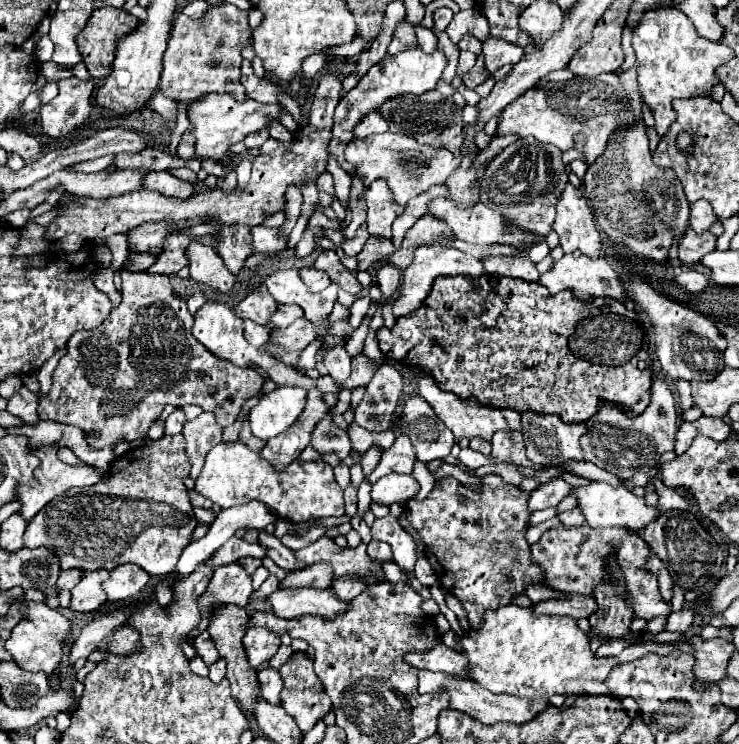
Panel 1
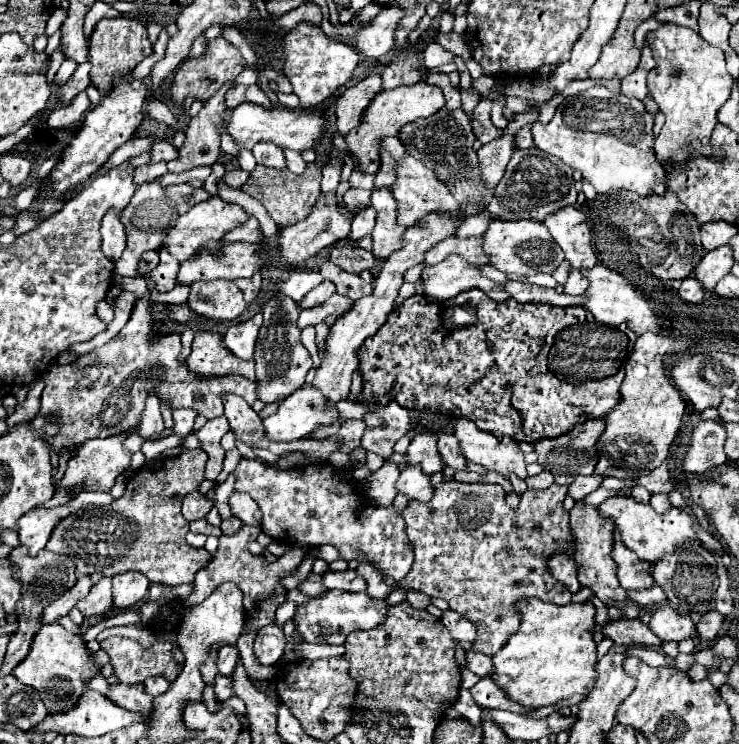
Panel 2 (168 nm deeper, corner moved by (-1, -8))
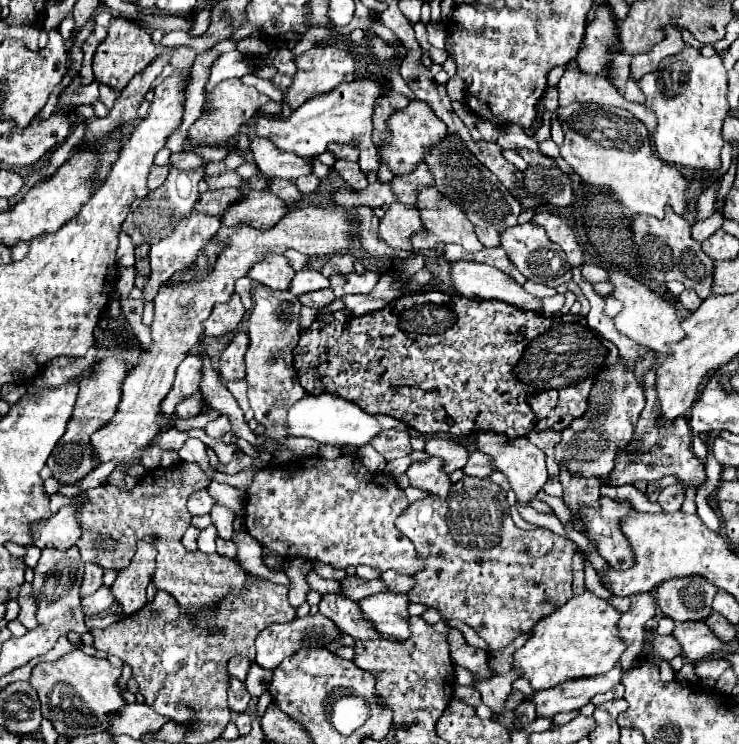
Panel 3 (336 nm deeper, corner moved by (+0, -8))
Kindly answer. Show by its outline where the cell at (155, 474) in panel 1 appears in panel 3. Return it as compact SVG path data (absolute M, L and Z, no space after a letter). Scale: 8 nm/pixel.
M178 462L170 468L162 468L162 476L156 476L156 470L148 470L144 478L132 490L116 490L116 486L100 486L100 494L80 500L78 520L82 522L82 540L84 544L92 542L94 550L88 556L88 562L98 564L104 570L122 570L132 562L136 554L136 542L146 540L158 550L156 570L152 584L158 590L172 594L180 606L186 610L198 610L200 606L212 606L222 596L230 592L242 592L246 572L240 568L236 558L220 554L204 554L200 550L188 552L180 538L190 526L190 514L186 510L186 500L192 492L208 488L210 478L198 464Z

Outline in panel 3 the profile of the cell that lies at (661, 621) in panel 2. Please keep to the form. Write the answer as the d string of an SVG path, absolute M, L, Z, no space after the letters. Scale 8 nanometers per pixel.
M688 620L676 624L672 636L680 642L682 652L690 662L698 662L722 648L722 642L710 632L710 628L706 628L702 620Z

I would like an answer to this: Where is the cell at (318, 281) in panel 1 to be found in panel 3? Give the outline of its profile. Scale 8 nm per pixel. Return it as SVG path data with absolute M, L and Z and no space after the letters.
M324 288L324 290L316 290L316 292L308 292L308 294L302 294L300 296L302 306L314 308L314 310L320 310L320 308L328 306L332 300L334 300L332 288Z

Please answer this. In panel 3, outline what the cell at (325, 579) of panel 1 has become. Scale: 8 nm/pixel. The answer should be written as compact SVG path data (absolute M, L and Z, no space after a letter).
M346 576L344 580L340 580L340 588L342 594L354 602L378 594L378 592L386 592L386 584L382 580L362 580L360 576Z

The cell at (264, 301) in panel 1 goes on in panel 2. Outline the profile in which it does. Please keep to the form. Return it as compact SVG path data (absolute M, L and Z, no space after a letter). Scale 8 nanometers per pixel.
M261 312L255 314L251 320L247 322L239 322L229 326L227 334L223 336L223 344L227 350L231 350L237 358L243 360L251 360L253 358L253 350L255 350L255 340L257 340L257 332L263 324L263 316Z

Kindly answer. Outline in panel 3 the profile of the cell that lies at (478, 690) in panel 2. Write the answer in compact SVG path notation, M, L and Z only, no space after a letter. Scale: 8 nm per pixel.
M616 664L608 674L582 678L582 680L570 680L554 688L534 692L530 698L524 698L524 702L534 702L538 716L552 718L558 712L580 710L584 704L590 702L592 696L612 690L620 682L620 676L622 676L620 664Z

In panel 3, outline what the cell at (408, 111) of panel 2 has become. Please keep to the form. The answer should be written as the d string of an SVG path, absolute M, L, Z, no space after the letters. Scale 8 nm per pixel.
M410 100L406 108L392 112L390 118L386 120L386 126L388 126L386 140L376 148L382 158L382 164L388 166L394 174L410 172L414 164L422 162L422 152L446 136L446 124L434 114L430 104L424 100Z

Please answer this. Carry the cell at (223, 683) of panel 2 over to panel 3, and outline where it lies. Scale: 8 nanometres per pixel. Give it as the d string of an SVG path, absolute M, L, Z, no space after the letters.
M230 678L230 684L228 684L228 704L230 704L230 708L234 712L244 712L248 708L250 694L248 694L244 682Z

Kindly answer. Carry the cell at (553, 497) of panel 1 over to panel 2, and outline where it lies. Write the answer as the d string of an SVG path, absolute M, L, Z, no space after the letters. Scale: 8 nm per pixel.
M596 473L591 476L576 476L569 486L569 496L575 500L585 498L589 492L595 491L601 485L602 476Z

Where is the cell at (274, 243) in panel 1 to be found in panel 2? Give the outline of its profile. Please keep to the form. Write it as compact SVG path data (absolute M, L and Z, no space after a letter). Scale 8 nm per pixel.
M321 192L315 208L311 210L311 216L307 216L305 220L301 220L301 222L297 222L297 224L281 230L281 234L279 234L279 252L281 252L281 258L285 262L297 264L297 262L303 262L303 260L315 256L325 246L347 238L349 232L351 232L351 220L353 220L355 212L351 212L347 208L347 212L343 214L343 212L339 212L339 206L341 204L337 200L335 192L329 192L329 194Z

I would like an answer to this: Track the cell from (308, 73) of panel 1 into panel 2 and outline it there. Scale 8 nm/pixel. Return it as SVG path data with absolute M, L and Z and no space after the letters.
M373 72L365 80L357 82L355 86L347 88L341 98L337 100L335 114L337 114L337 132L345 138L347 132L359 126L359 120L363 120L363 112L367 104L371 102L371 96L381 90L381 74Z

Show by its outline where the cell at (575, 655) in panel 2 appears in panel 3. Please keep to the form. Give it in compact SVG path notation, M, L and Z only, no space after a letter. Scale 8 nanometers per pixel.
M586 590L534 624L528 642L514 652L512 668L520 672L520 678L526 678L534 690L546 690L568 680L606 674L624 652L624 644L616 630L618 620L620 612L616 608Z

